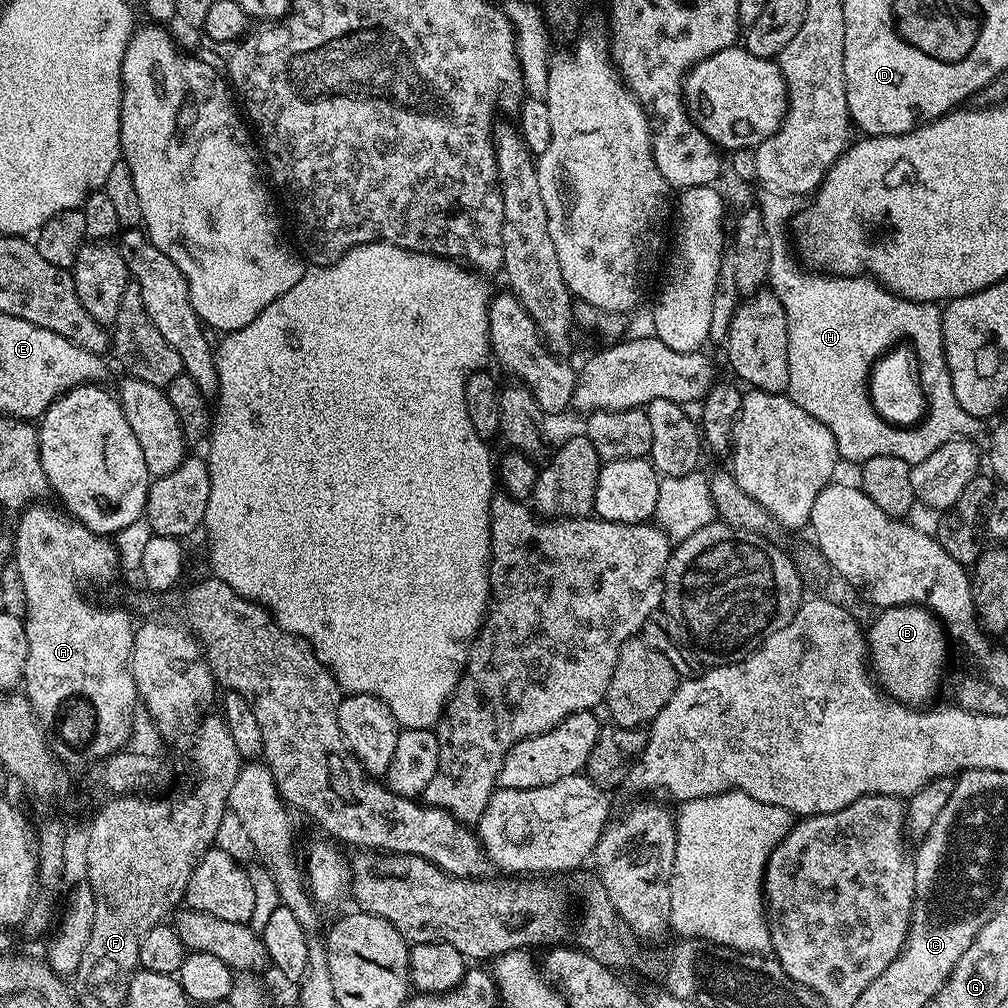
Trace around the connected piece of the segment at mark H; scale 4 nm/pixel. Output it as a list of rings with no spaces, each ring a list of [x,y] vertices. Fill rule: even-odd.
[[[764,188],[757,194],[756,200],[755,203],[764,216],[766,230],[772,239],[767,287],[778,298],[778,302],[782,302],[782,310],[786,310],[788,361],[790,362],[787,395],[791,396],[798,406],[806,409],[811,416],[818,418],[818,422],[822,422],[822,426],[826,426],[830,434],[834,434],[839,459],[863,462],[875,456],[890,454],[890,458],[902,458],[902,462],[913,465],[930,458],[932,451],[946,442],[957,438],[976,438],[982,424],[981,417],[966,414],[966,410],[962,410],[962,406],[958,406],[954,398],[954,386],[950,382],[948,363],[944,357],[941,305],[936,302],[908,300],[904,296],[898,296],[867,274],[834,276],[813,274],[805,270],[798,263],[790,247],[789,237],[788,240],[784,237],[787,232],[789,235],[790,225],[798,212],[797,197],[784,196],[780,192],[771,192]],[[897,337],[911,338],[915,341],[916,353],[920,359],[920,377],[924,383],[926,411],[922,427],[916,428],[916,432],[896,432],[893,428],[888,428],[888,424],[880,424],[880,420],[872,416],[872,408],[868,408],[868,400],[864,400],[866,374],[870,372],[872,356],[877,356],[880,348],[884,348],[884,344],[892,344],[892,340],[897,340]]]

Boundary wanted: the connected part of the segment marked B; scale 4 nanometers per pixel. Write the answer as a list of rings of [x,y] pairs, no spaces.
[[[919,604],[886,608],[879,615],[872,629],[869,627],[866,632],[870,668],[879,687],[902,704],[927,705],[940,684],[944,659],[948,656],[945,629],[927,608]]]

